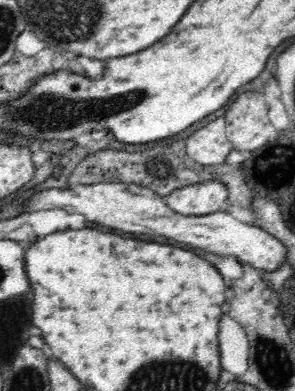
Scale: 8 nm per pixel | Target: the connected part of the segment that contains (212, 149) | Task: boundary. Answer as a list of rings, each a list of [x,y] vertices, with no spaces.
[[[224,116],[217,117],[198,128],[194,133],[184,138],[184,144],[188,157],[204,166],[224,163],[226,156],[233,149],[232,143],[227,137],[227,123]]]

